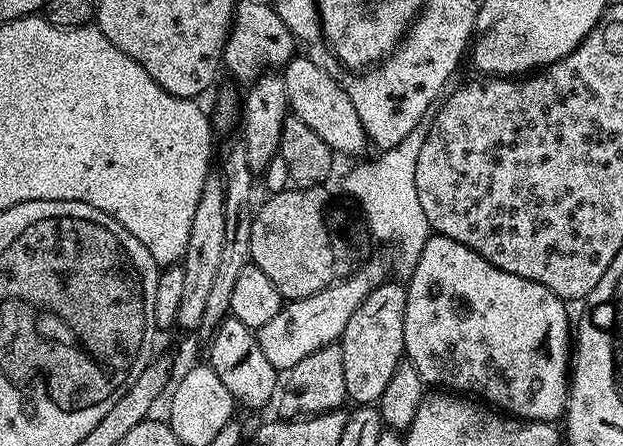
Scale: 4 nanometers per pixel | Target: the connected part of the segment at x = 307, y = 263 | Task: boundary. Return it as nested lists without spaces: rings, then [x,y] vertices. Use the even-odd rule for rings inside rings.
[[[324,184],[313,188],[288,186],[282,192],[271,193],[267,197],[269,200],[261,208],[259,205],[252,217],[251,263],[256,264],[258,270],[262,270],[262,274],[274,282],[274,286],[278,286],[285,301],[318,294],[318,290],[352,275],[348,260],[332,252],[328,236],[324,236],[324,228],[320,228],[320,207],[330,200],[326,189]]]

